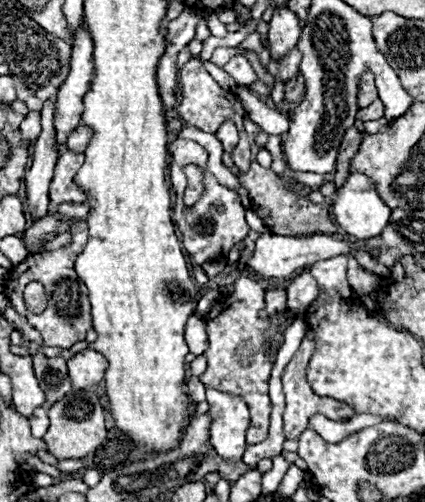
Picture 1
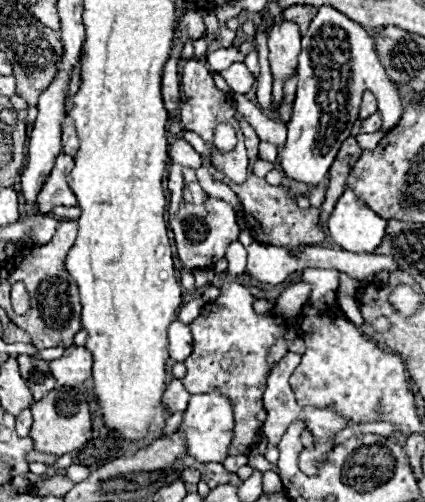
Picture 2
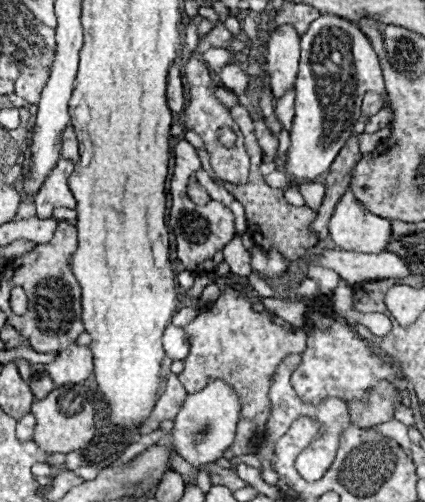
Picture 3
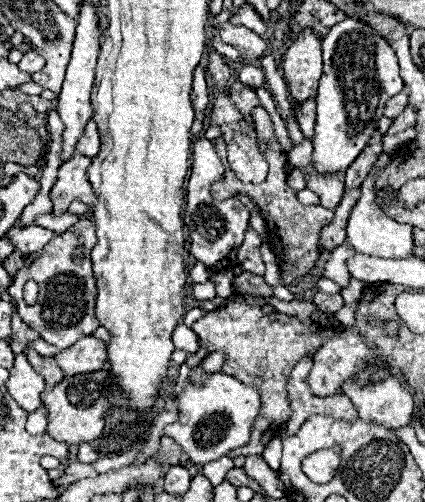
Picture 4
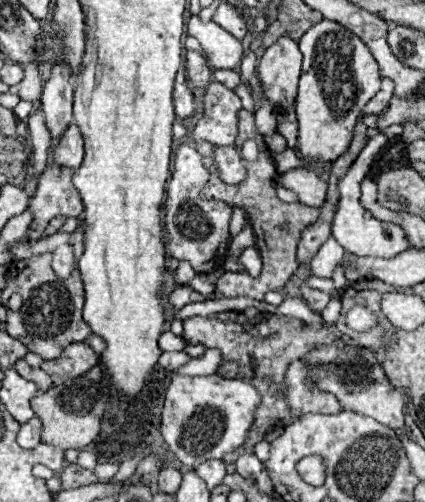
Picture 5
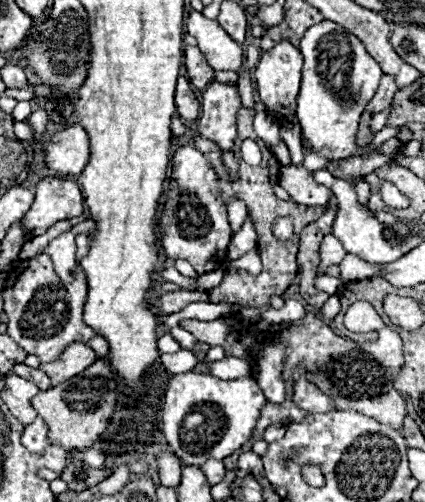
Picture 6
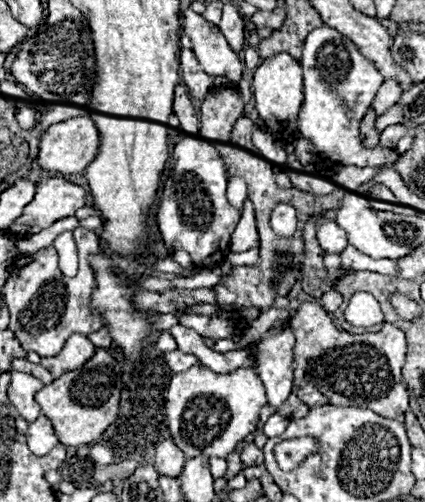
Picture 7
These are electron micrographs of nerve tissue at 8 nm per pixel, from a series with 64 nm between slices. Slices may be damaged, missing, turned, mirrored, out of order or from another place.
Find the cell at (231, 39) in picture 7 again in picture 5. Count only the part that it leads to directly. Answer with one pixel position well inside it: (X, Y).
(228, 16)

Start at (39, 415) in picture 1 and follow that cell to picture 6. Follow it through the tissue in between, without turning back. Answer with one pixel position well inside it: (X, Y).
(35, 438)

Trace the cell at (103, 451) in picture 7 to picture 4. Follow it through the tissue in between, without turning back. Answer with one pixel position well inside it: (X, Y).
(87, 454)

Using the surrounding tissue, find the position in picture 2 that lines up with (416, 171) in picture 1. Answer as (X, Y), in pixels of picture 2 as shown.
(410, 185)

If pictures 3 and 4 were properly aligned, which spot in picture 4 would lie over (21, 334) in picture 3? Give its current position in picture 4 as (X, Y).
(34, 325)

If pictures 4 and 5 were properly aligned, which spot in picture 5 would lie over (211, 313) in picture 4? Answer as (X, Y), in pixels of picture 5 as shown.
(198, 316)

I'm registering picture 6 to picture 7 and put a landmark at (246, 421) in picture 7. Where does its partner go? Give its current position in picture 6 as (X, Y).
(245, 427)

